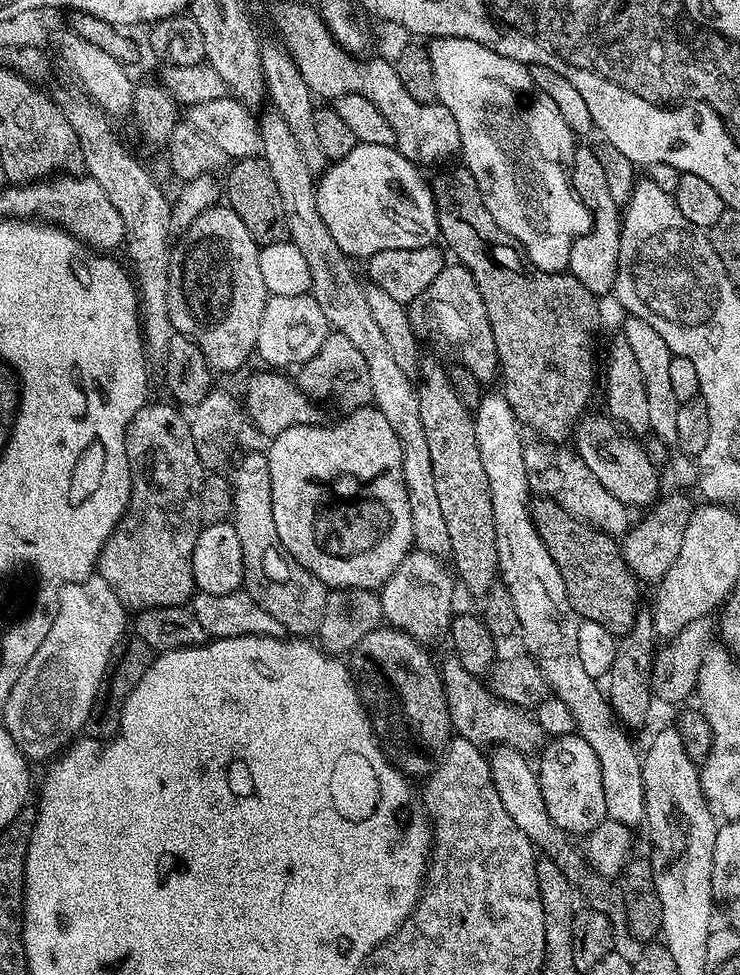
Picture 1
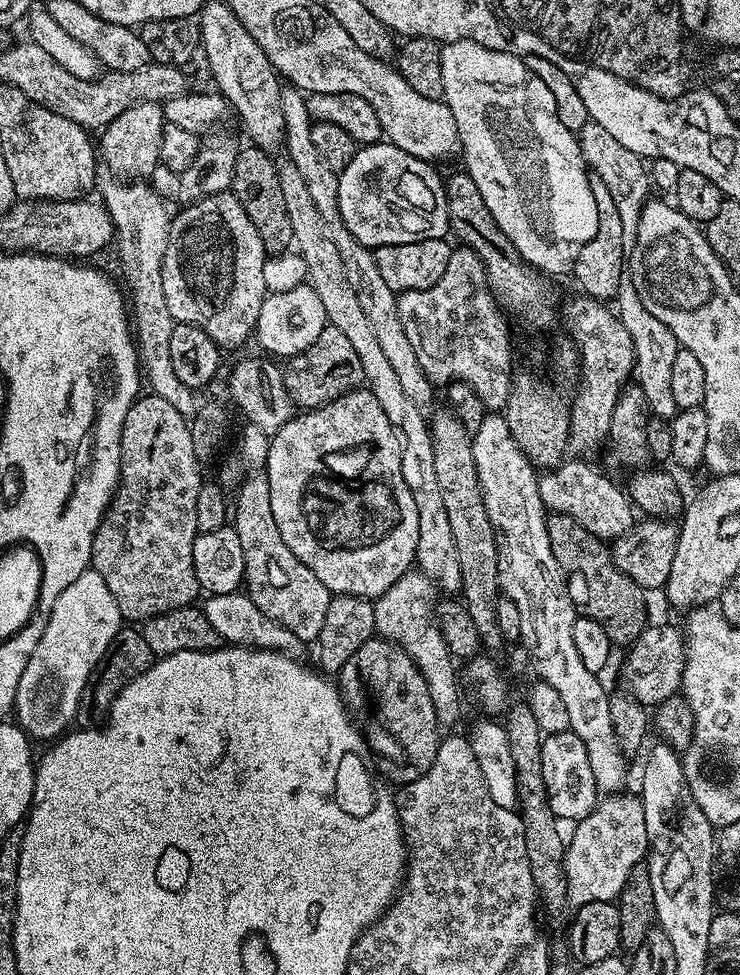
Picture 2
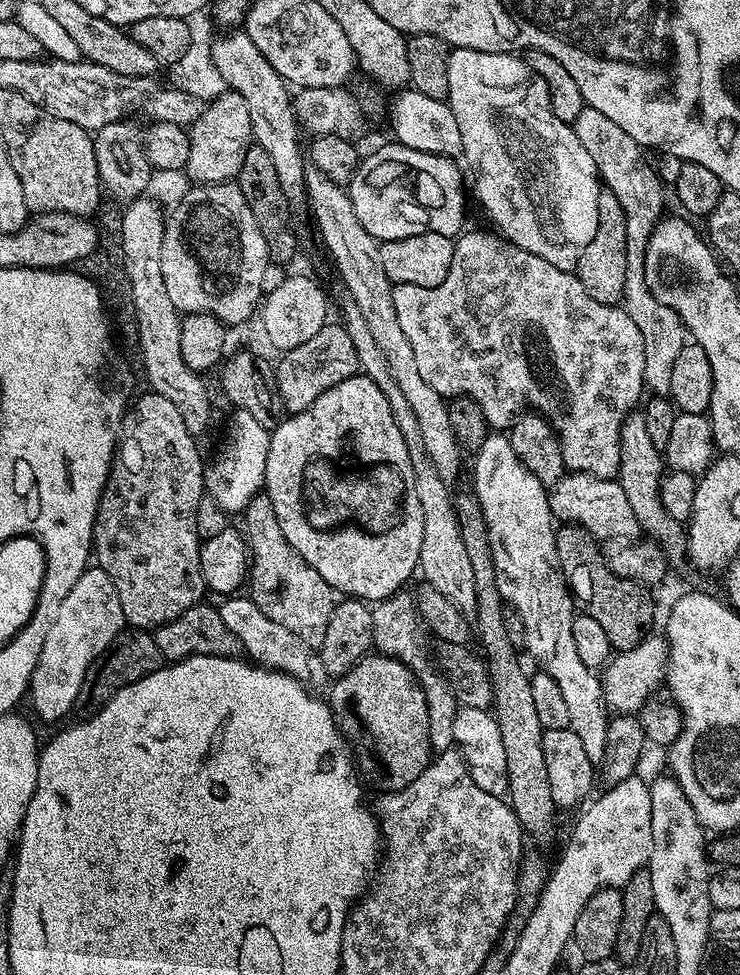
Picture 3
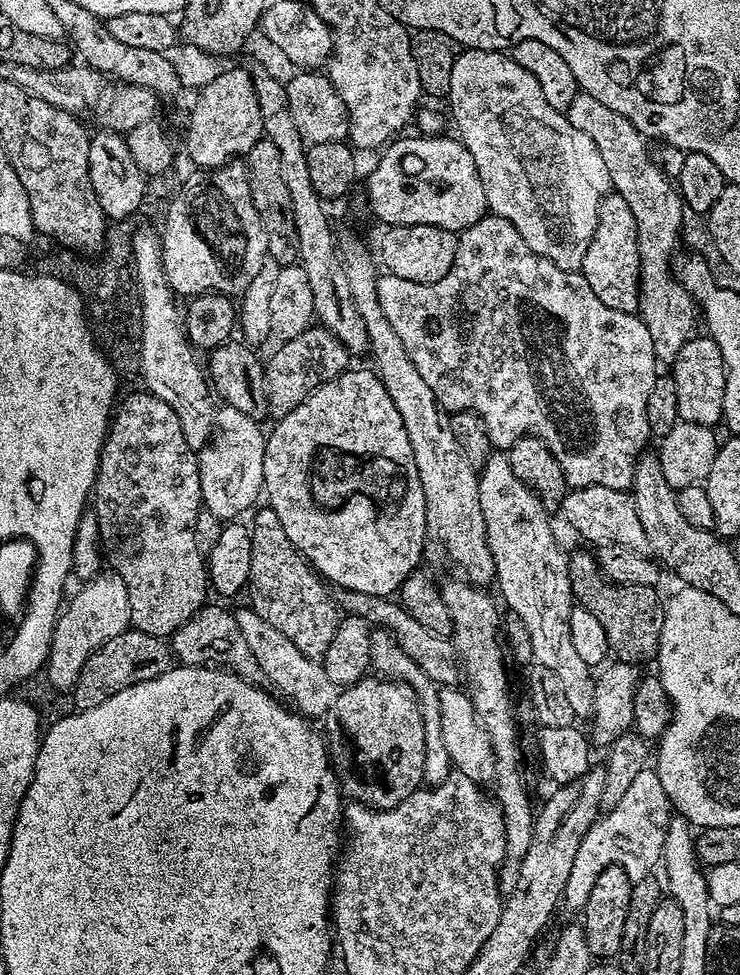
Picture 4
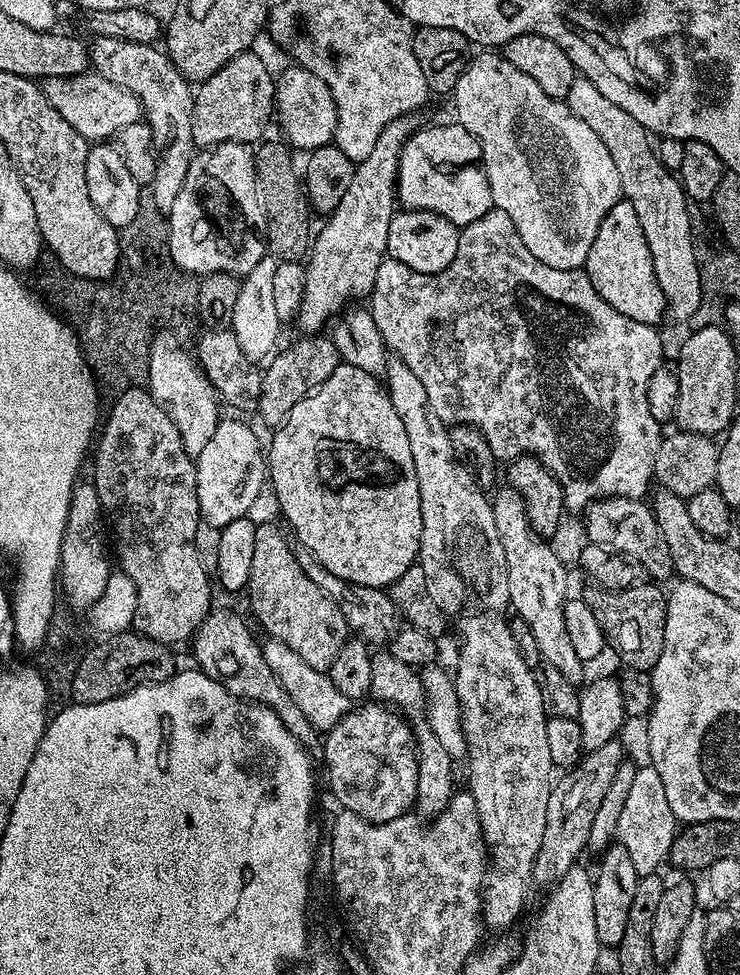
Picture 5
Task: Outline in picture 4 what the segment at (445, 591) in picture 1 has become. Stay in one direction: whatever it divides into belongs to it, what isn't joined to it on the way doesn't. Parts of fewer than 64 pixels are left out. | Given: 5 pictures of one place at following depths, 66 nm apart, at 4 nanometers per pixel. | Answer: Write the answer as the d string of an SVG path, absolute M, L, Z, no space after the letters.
M377 627L372 632L372 637L370 638L370 662L372 663L371 671L375 675L385 680L399 680L401 684L408 684L410 690L414 690L416 701L422 714L422 726L426 730L424 784L428 786L439 784L441 780L445 780L448 777L449 772L453 771L452 759L450 754L446 754L446 741L442 738L440 688L426 674L426 670L422 670L422 666L418 666L418 662L414 662L414 658L410 658L410 654L406 654L402 650L402 646L396 641L396 637L384 628Z

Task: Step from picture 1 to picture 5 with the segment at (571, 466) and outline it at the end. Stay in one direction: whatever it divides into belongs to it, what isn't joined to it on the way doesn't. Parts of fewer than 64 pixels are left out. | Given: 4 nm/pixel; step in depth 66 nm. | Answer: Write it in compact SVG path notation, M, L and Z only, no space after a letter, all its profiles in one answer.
M606 496L602 500L592 501L583 513L582 519L584 519L584 528L588 531L587 543L600 544L610 552L627 556L635 564L643 566L653 581L664 582L660 580L669 579L668 581L671 581L673 579L674 569L672 567L672 559L670 558L670 550L658 530L658 522L652 514L651 507L643 499L631 500L621 496Z

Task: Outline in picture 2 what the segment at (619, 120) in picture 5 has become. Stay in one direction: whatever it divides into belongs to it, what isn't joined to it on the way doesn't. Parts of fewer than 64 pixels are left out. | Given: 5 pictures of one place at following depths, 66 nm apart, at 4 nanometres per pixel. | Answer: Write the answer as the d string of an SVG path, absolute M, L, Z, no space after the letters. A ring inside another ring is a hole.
M589 123L582 126L578 133L580 149L584 155L584 162L589 169L606 185L606 190L610 190L610 198L614 198L614 207L618 209L618 218L622 218L622 242L625 249L631 250L636 245L636 235L638 234L638 222L642 218L644 205L650 199L650 179L649 169L645 161L634 150L626 150L610 130L603 126ZM624 275L620 283L620 295L618 297L618 315L626 330L630 333L630 340L634 342L634 352L636 354L636 366L634 369L635 383L639 384L642 394L646 394L649 413L653 417L660 417L663 420L671 421L678 409L674 402L674 393L670 387L670 377L674 358L682 350L679 342L674 338L674 334L638 298L634 290L634 282L631 276Z

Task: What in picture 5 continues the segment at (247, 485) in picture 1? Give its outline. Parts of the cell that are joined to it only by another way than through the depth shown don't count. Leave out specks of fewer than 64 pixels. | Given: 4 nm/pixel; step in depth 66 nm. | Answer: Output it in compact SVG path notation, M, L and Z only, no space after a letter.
M256 524L254 562L250 565L246 589L248 604L257 622L268 631L267 635L271 639L286 642L286 646L290 646L290 650L294 650L294 654L306 662L306 666L327 672L334 658L338 658L338 650L344 641L349 639L348 623L342 618L342 610L338 610L333 600L318 590L310 578L306 578L306 570L298 566L298 558L285 529L277 524Z

